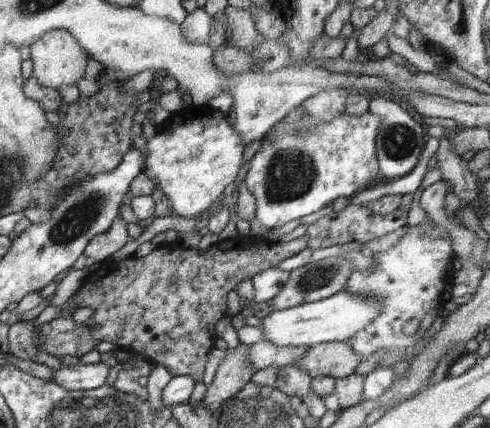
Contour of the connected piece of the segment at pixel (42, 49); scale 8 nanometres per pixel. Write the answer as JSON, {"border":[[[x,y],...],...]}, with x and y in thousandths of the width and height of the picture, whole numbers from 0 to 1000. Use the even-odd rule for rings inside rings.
{"border":[[[131,68],[100,72],[61,105],[67,178],[108,210],[151,199],[171,180],[180,129],[159,93]]]}

